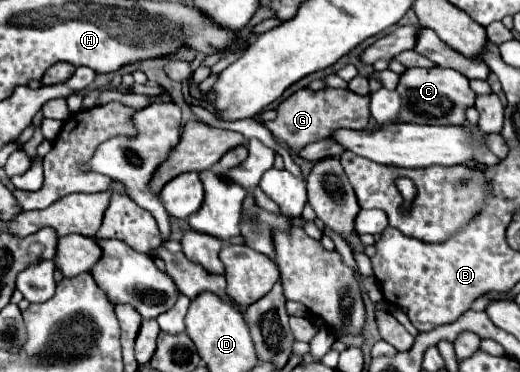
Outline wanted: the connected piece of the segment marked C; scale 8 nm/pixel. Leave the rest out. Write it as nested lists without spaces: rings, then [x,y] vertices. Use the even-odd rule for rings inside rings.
[[[444,67],[406,69],[400,75],[396,91],[402,97],[398,121],[422,125],[462,125],[466,121],[466,109],[474,105],[476,97],[468,87],[468,79],[462,73]]]

